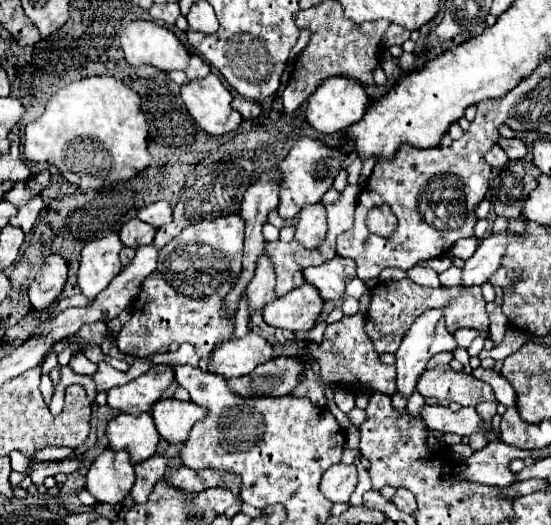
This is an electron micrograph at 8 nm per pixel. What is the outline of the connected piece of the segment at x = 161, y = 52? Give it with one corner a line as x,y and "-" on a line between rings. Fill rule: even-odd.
132,21
122,37
122,51
130,65
154,65
160,71
188,67
188,51
178,37
156,21

